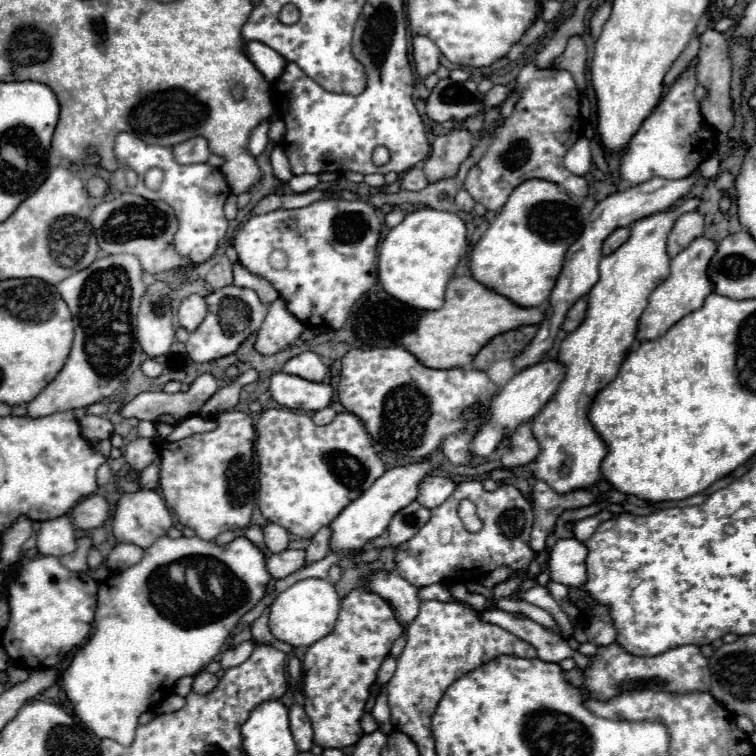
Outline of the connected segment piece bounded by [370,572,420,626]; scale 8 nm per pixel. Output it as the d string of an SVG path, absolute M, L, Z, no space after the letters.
M378 572L370 580L370 590L382 596L394 610L396 620L408 626L418 612L418 588L412 586L408 580L398 576L396 572Z

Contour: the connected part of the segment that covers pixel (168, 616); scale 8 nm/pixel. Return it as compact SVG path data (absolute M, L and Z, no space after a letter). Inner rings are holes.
M162 536L156 540L144 550L140 564L100 582L94 634L62 674L62 684L76 716L98 738L110 738L124 746L132 744L140 714L166 700L178 678L202 672L222 652L230 632L262 600L270 580L264 552L246 536L238 536L226 546L204 542L196 536L176 540ZM188 556L216 558L222 566L230 566L230 580L222 598L210 596L204 602L192 596L186 586L156 586L158 568Z

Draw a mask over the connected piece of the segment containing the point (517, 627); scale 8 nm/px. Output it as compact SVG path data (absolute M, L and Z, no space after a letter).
M482 612L480 618L484 622L496 624L496 626L512 632L514 636L522 638L524 642L532 644L538 650L540 660L562 662L564 658L570 658L574 654L574 650L568 646L568 642L562 636L536 624L530 618L514 618L508 612Z

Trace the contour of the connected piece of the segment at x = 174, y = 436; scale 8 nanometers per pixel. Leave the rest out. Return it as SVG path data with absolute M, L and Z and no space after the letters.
M190 416L184 422L176 424L174 432L168 436L168 442L176 442L176 440L182 440L182 438L192 436L196 432L208 432L208 430L214 430L214 428L216 428L216 420L202 418L202 416Z

